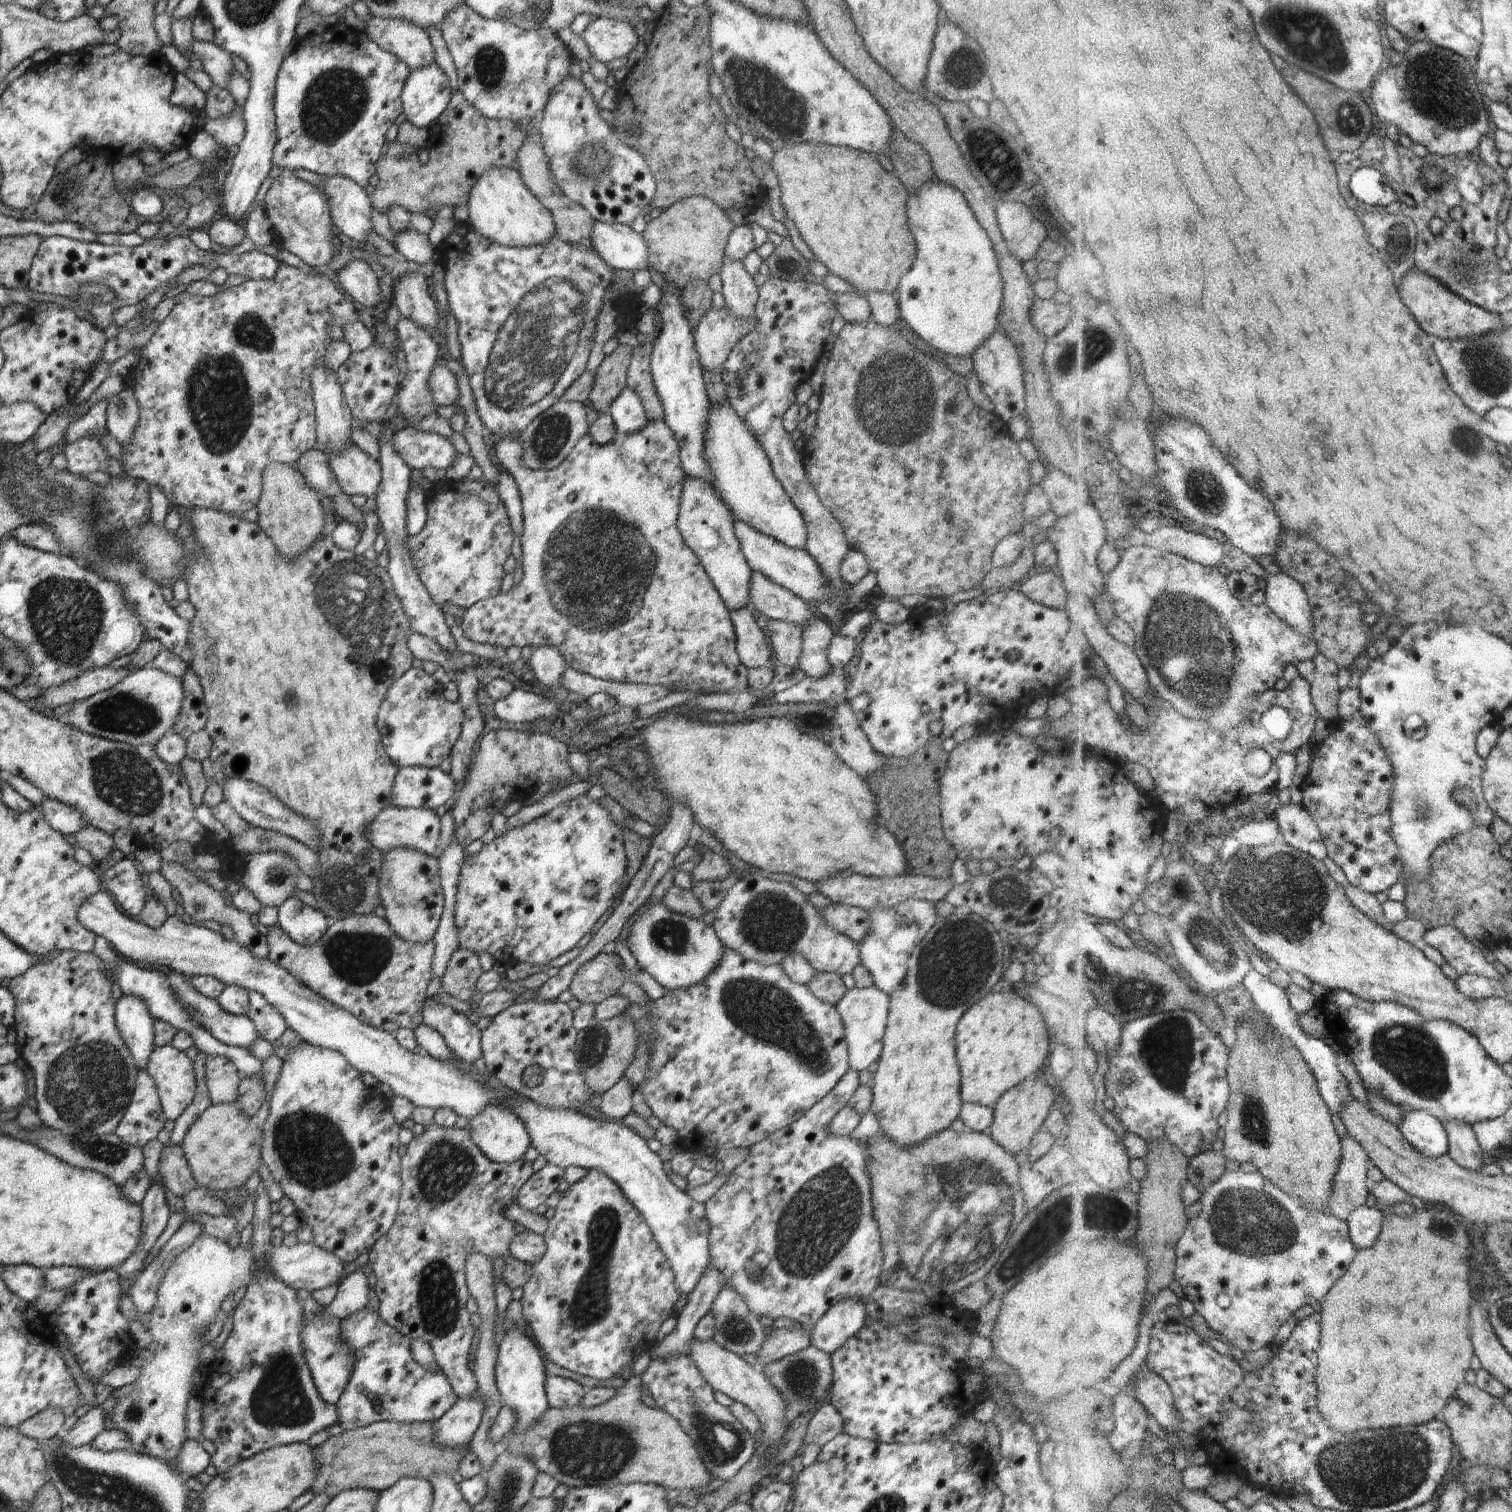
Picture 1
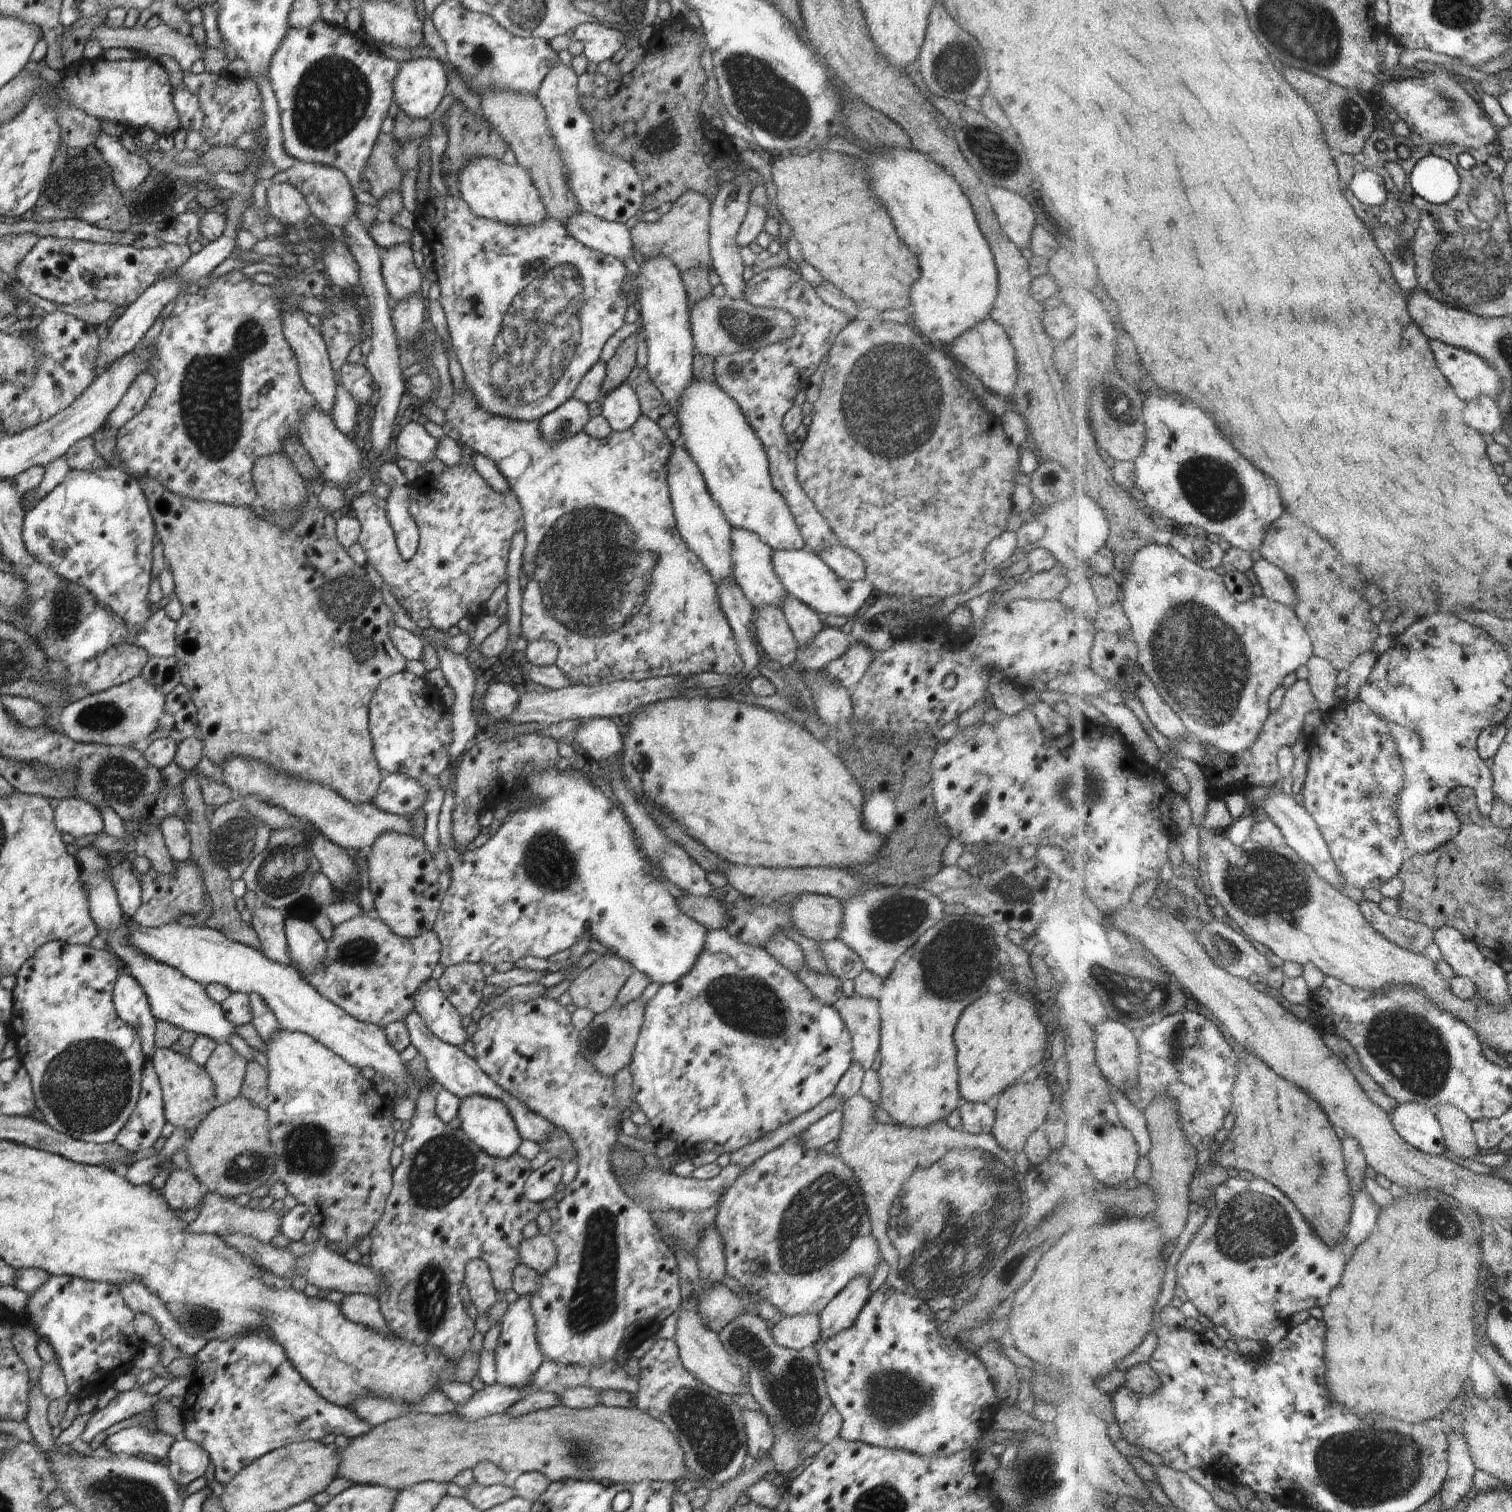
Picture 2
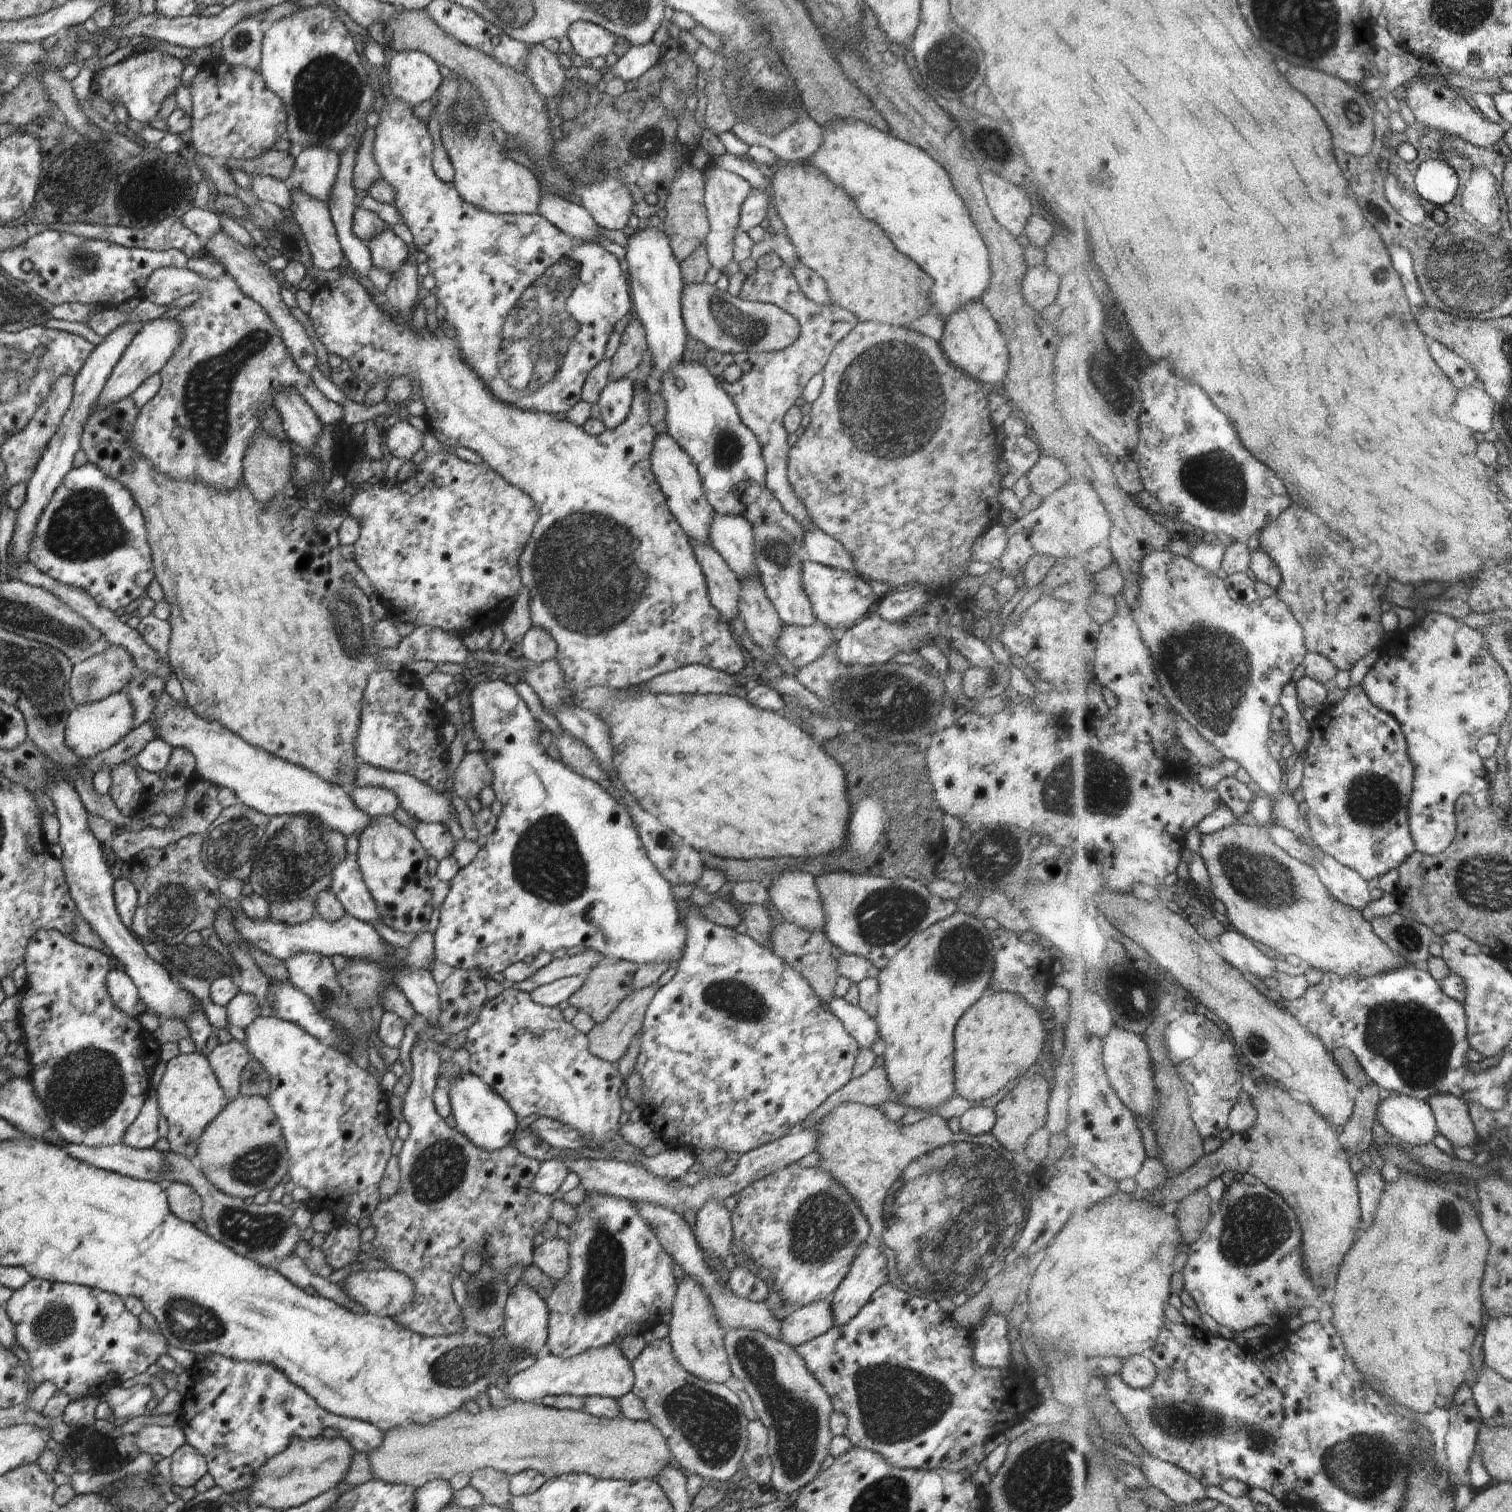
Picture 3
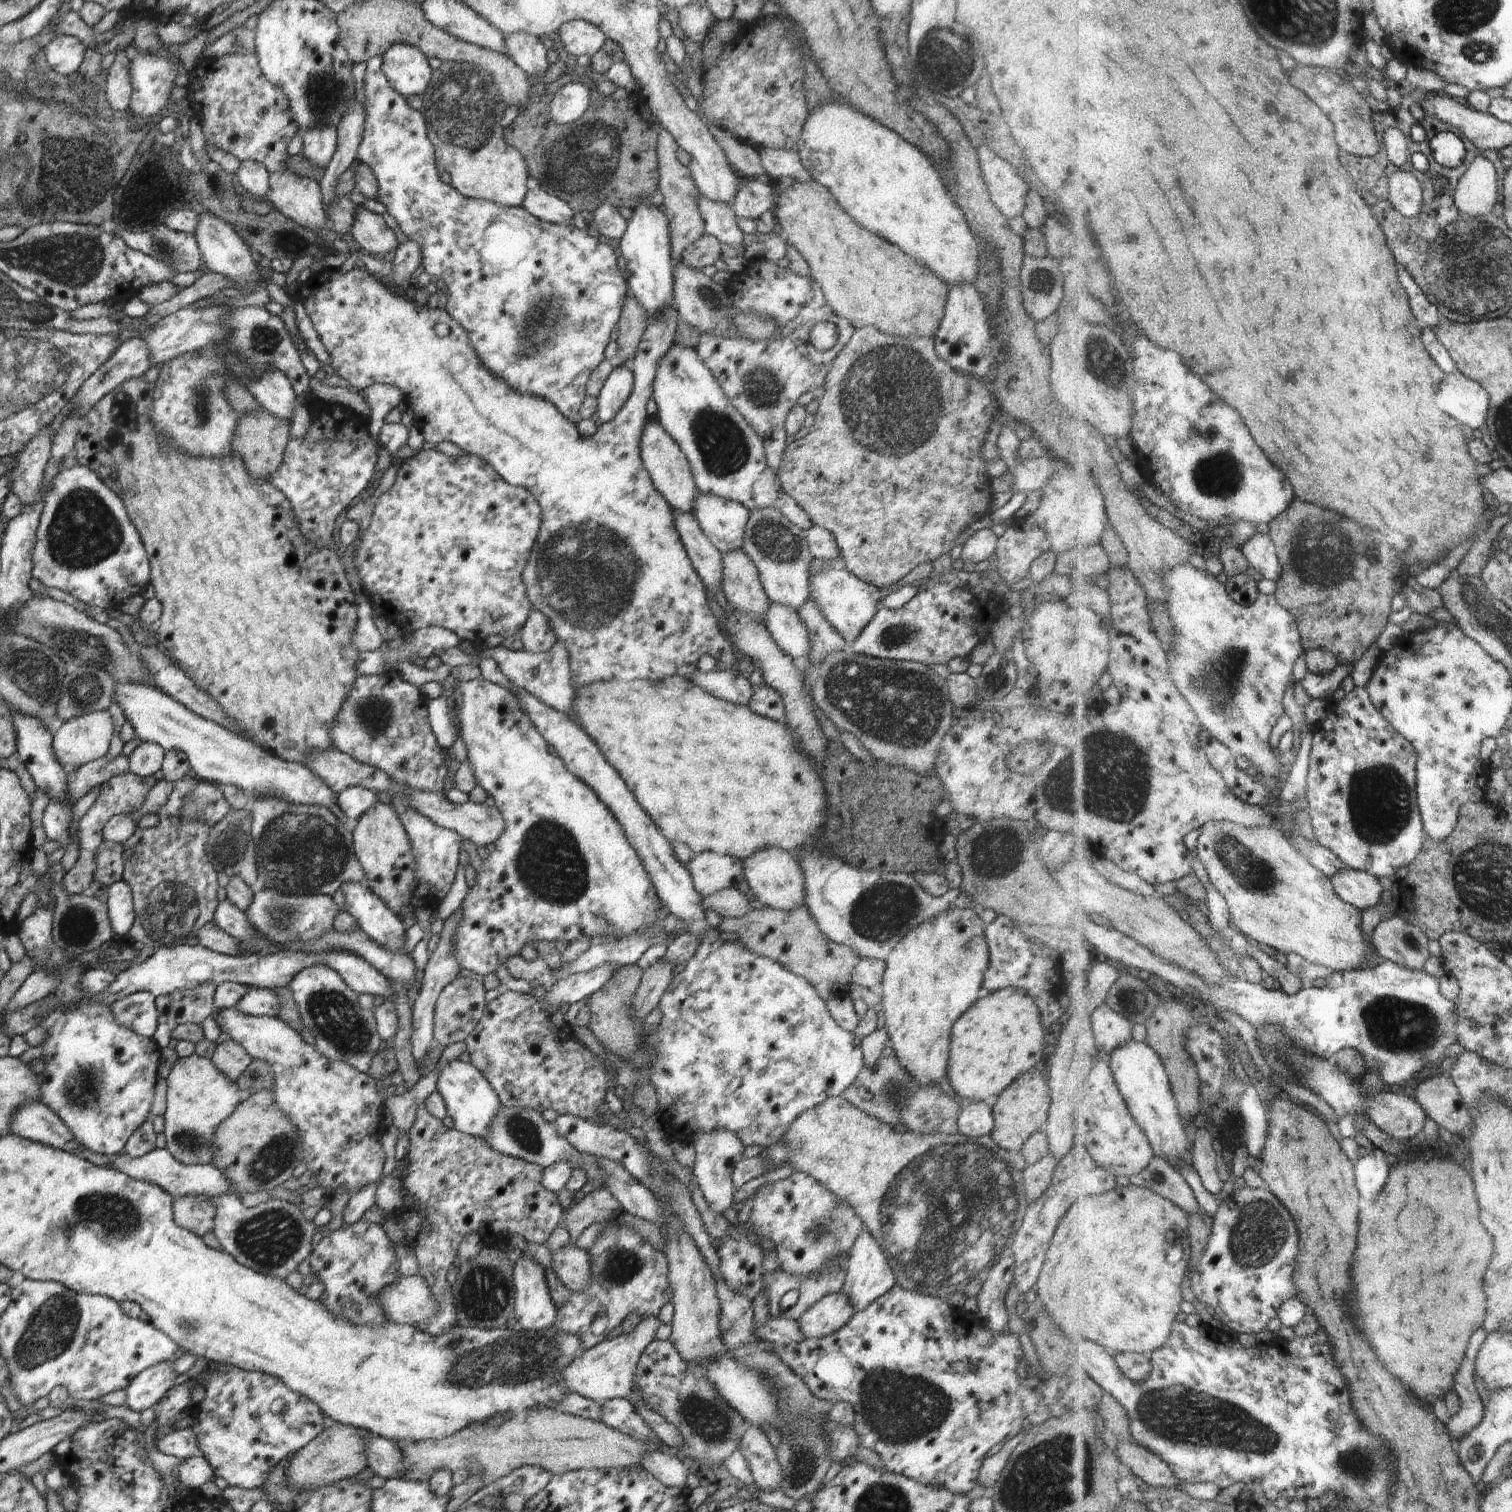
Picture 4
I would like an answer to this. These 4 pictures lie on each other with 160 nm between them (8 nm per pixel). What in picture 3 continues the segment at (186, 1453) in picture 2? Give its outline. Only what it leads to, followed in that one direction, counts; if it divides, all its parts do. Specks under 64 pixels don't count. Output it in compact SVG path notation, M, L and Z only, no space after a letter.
M188 1443L182 1445L171 1456L173 1484L194 1486L208 1472L206 1459Z

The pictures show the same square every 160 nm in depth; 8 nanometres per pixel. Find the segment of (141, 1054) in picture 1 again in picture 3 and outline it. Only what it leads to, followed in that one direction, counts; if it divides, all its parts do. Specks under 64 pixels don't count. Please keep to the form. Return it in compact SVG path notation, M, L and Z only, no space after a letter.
M112 968L105 976L105 985L114 1004L128 1016L133 1017L140 998L138 989L128 974Z

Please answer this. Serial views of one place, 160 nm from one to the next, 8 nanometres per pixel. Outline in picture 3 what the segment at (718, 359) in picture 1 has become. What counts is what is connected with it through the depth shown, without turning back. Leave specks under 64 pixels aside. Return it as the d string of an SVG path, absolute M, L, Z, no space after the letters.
M706 281L685 283L681 309L687 334L703 342L709 349L723 353L778 352L799 337L799 322L791 314L770 303L745 301L732 296Z

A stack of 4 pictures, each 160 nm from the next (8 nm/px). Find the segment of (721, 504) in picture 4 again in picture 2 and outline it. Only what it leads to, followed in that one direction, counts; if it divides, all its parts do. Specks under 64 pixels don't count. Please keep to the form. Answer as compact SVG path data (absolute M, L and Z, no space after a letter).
M731 527L729 540L732 577L740 585L746 598L748 598L756 609L768 605L781 608L781 602L785 597L786 590L775 573L771 561L773 550L770 548L770 545L766 544L755 532L736 527Z

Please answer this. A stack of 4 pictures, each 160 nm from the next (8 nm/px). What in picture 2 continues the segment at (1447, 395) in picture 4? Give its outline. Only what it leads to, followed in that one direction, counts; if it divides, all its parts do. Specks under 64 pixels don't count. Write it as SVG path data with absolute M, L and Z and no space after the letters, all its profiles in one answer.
M1483 396L1476 399L1476 402L1470 401L1467 408L1468 424L1474 426L1480 432L1488 432L1488 434L1496 434L1500 430L1504 430L1504 415L1500 408L1499 402L1489 396Z

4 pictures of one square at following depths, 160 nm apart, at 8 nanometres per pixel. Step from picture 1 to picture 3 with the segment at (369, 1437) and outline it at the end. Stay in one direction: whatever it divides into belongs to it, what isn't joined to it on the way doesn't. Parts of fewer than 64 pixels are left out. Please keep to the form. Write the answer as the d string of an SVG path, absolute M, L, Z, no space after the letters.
M512 1402L504 1408L500 1408L498 1410L490 1408L489 1410L480 1411L475 1415L466 1409L460 1409L452 1415L448 1415L447 1417L431 1422L429 1425L419 1425L408 1422L406 1426L400 1425L399 1427L390 1429L386 1433L383 1433L382 1444L376 1450L373 1450L367 1457L376 1479L383 1480L384 1482L390 1484L412 1485L415 1489L434 1479L449 1481L455 1474L464 1473L471 1475L475 1470L485 1468L494 1469L495 1471L507 1474L508 1476L530 1469L539 1472L542 1476L545 1476L547 1480L559 1477L563 1474L584 1473L599 1479L618 1479L637 1482L640 1479L654 1479L661 1468L664 1468L664 1466L671 1464L674 1461L666 1439L650 1421L635 1421L627 1419L624 1416L618 1417L617 1419L598 1418L589 1415L584 1411L557 1409L538 1404L538 1402Z

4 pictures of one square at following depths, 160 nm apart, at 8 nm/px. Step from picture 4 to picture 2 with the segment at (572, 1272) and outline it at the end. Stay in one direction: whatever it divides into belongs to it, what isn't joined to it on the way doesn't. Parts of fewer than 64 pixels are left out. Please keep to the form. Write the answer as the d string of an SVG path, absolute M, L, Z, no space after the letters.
M540 1233L521 1242L519 1255L522 1263L543 1275L555 1265L557 1250L555 1242L548 1235Z

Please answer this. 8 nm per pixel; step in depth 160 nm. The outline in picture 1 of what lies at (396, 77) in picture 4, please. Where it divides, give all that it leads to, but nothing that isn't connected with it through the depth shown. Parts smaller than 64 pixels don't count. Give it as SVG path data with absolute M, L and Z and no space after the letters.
M435 62L411 69L401 90L403 112L414 126L428 128L446 110L452 93L448 77Z

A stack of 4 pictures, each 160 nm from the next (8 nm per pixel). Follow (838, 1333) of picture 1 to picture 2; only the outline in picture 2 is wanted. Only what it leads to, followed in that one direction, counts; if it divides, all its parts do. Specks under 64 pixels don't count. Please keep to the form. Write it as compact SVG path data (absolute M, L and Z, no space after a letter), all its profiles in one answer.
M864 1275L854 1277L818 1315L821 1338L827 1339L853 1325L858 1313L870 1298L869 1278Z

